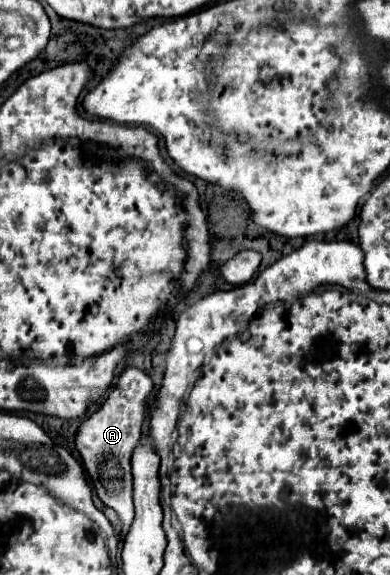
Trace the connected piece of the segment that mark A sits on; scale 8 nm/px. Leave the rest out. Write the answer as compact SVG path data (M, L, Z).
M125 367L121 377L117 379L115 389L111 389L107 401L101 405L97 413L93 413L89 419L85 419L77 431L75 445L83 457L85 469L89 477L95 483L97 497L111 509L117 511L121 519L121 537L125 537L131 529L131 523L135 519L133 511L133 479L131 479L131 469L129 469L129 459L131 451L137 445L141 437L141 427L143 421L147 419L149 411L149 399L153 395L153 379L145 375L137 367Z

